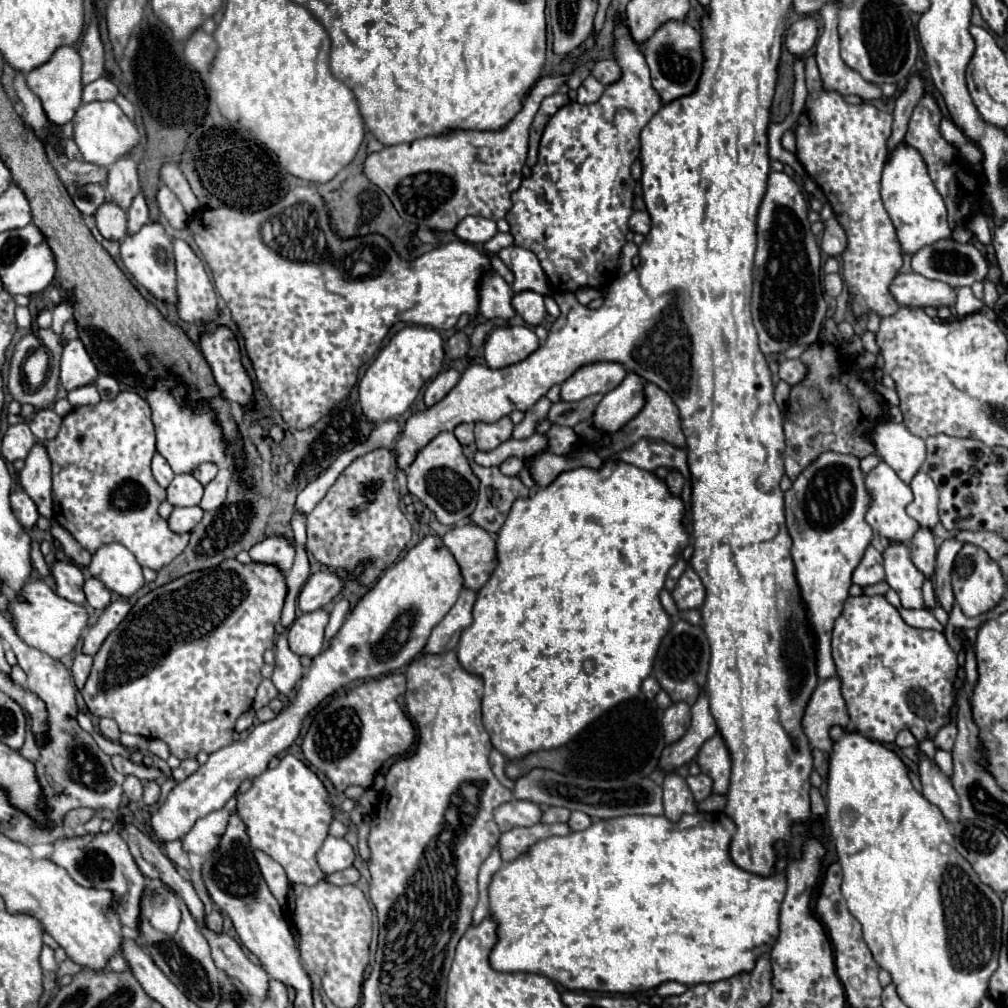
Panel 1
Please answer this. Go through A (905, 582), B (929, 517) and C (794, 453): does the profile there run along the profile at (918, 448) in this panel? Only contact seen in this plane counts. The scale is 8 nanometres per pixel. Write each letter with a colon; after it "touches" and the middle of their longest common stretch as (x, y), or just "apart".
A: apart
B: touches (913, 475)
C: touches (871, 436)

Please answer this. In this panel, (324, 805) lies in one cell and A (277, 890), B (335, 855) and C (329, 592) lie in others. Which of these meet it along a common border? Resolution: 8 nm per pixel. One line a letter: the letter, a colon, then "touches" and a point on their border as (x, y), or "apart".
A: touches (277, 862)
B: touches (317, 853)
C: apart

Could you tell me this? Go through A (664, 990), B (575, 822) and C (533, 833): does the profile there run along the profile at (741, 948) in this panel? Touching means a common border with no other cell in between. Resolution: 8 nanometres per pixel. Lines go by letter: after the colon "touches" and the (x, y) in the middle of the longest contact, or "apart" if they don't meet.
A: touches (670, 980)
B: touches (583, 829)
C: touches (533, 844)

